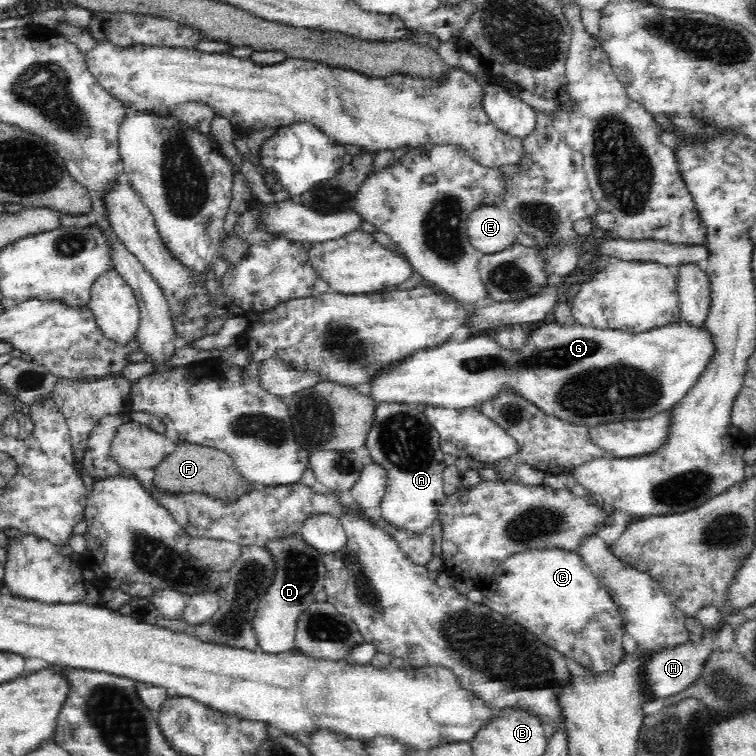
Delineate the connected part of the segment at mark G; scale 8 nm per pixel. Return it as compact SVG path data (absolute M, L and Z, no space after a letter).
M554 320L534 330L520 348L506 348L496 340L494 334L479 334L464 340L461 337L450 340L442 347L419 352L407 362L384 371L371 384L372 397L379 403L392 401L439 406L440 408L462 410L480 408L500 395L516 395L536 405L548 416L574 421L576 424L608 424L618 420L632 420L633 417L652 416L662 408L670 408L682 400L696 384L709 357L712 356L712 339L704 328L695 330L684 322L631 334L620 330L600 331L586 328L576 322L560 324Z

